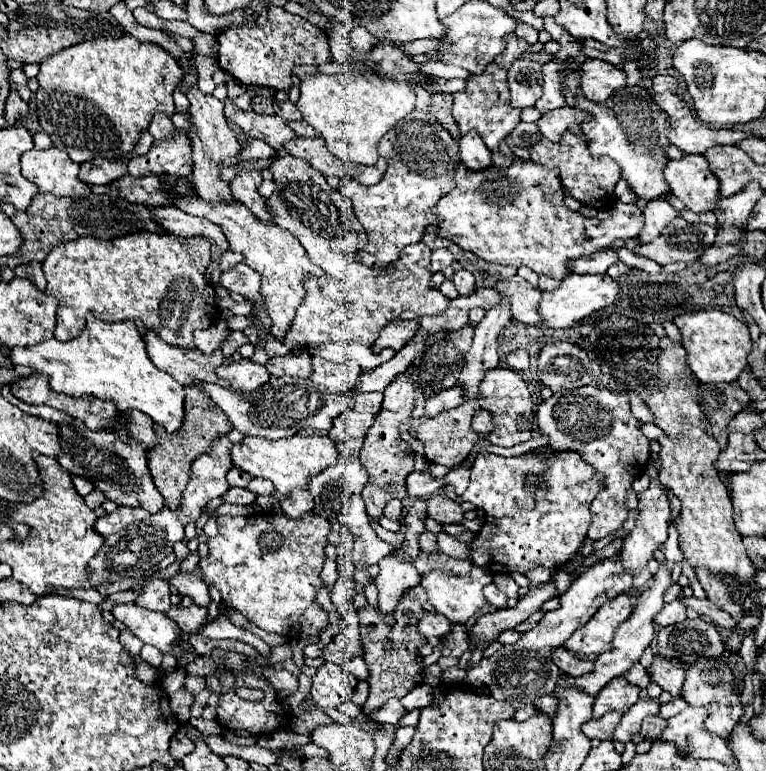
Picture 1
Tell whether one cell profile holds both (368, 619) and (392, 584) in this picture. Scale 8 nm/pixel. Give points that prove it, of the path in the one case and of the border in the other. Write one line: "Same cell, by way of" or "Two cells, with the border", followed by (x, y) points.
Two cells, with the border (378, 607), (385, 622), (393, 623), (393, 616), (401, 598), (404, 598), (404, 595), (410, 589), (416, 588), (419, 585)

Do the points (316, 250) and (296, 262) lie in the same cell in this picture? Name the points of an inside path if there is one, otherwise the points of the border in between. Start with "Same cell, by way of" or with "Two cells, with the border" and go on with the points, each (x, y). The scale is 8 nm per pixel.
Two cells, with the border (319, 272), (319, 270), (315, 268), (315, 264), (313, 264), (309, 260), (307, 252), (305, 252), (305, 248), (301, 246), (301, 243), (297, 239)

